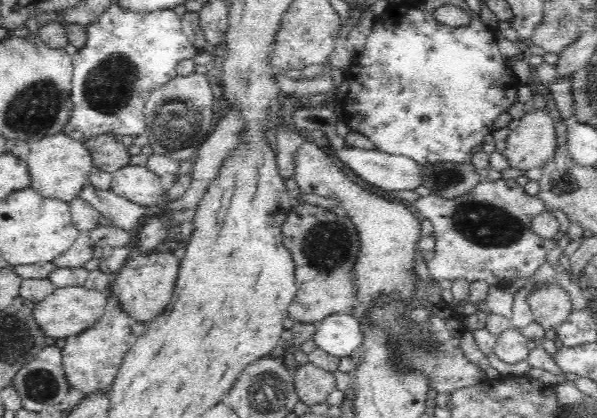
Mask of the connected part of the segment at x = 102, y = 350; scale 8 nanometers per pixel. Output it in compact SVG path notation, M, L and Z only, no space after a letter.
M111 283L105 293L108 305L106 305L106 311L102 315L103 319L81 335L67 338L62 343L63 374L66 376L70 389L82 393L84 396L82 400L94 395L94 393L110 391L110 387L114 385L114 379L118 377L120 363L124 361L126 351L132 347L130 339L134 336L130 330L130 325L133 320L123 313L119 303L111 295Z

